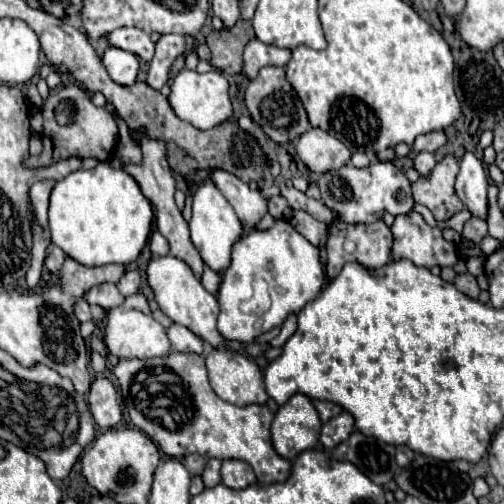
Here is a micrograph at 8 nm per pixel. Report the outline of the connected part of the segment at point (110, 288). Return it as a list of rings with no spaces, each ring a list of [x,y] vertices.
[[[110,282],[100,284],[100,286],[96,286],[96,288],[90,288],[90,290],[84,294],[84,298],[86,298],[88,304],[98,304],[98,306],[102,306],[104,310],[116,308],[116,306],[120,306],[120,304],[124,302],[124,296],[120,296],[116,284],[110,284]]]

